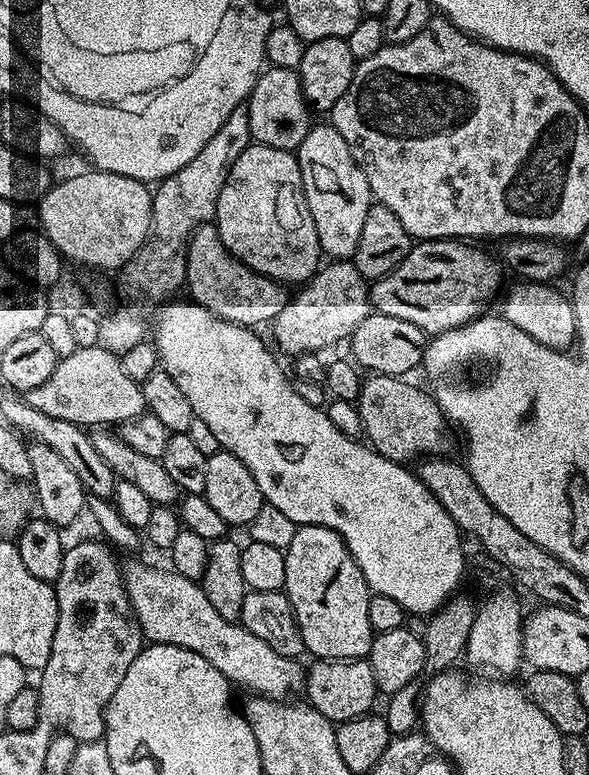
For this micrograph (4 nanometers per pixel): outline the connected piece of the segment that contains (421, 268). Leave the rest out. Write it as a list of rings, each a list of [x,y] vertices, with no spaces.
[[[460,238],[413,243],[403,262],[390,275],[371,285],[373,309],[382,315],[413,323],[425,334],[449,332],[477,319],[495,298],[496,291],[497,296],[501,291],[502,268],[482,249],[471,248],[468,244],[471,243]]]

